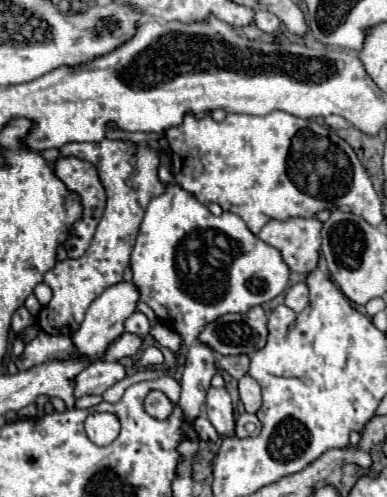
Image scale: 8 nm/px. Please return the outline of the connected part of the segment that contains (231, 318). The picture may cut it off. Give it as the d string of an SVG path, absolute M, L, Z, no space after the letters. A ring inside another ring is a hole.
M253 307L247 313L229 313L207 323L197 341L219 355L251 355L265 345L265 337L267 313L261 307Z

